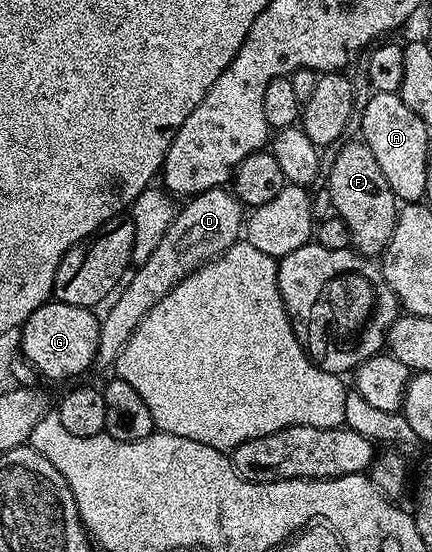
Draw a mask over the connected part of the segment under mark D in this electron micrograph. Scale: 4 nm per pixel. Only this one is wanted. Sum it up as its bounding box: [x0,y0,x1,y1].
[95,186,243,368]

